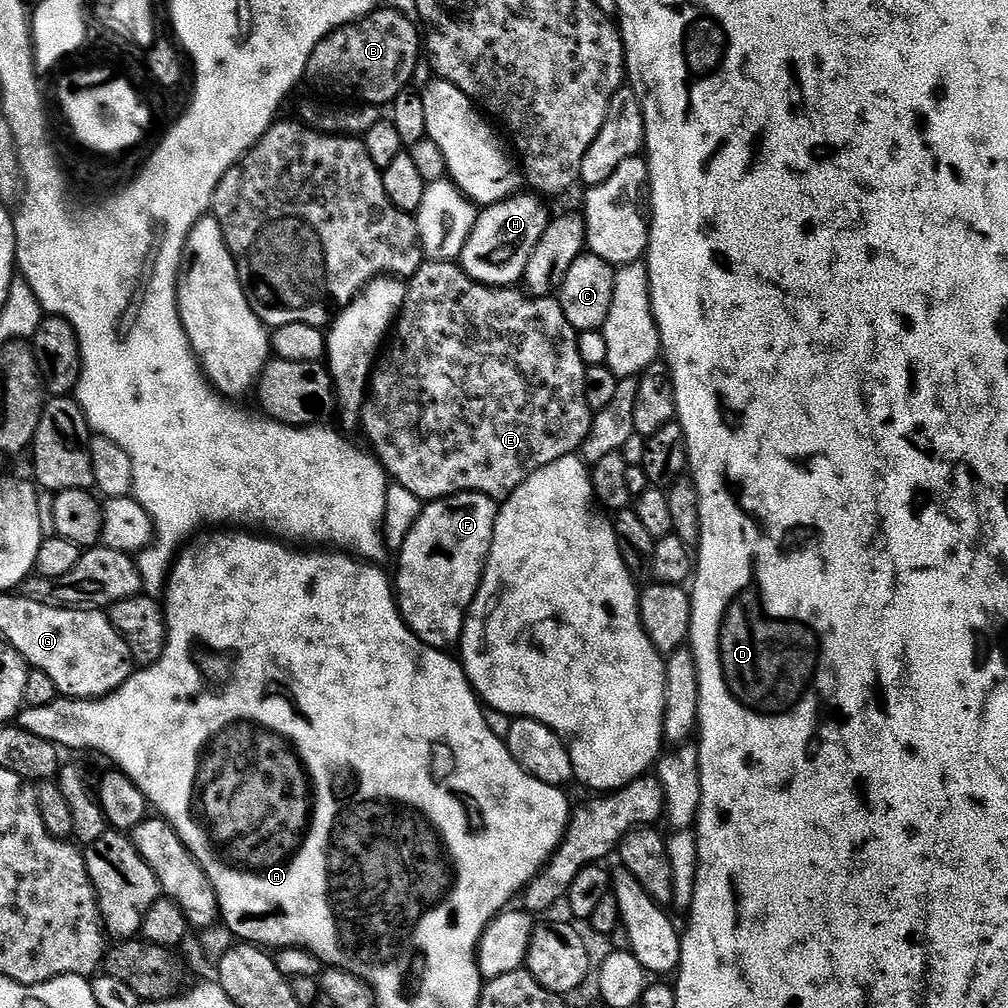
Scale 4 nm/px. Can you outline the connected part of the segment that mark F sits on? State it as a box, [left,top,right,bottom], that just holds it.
[394,492,497,650]

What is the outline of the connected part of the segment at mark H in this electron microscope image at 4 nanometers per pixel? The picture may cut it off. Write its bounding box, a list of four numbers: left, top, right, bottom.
[460,192,550,287]

